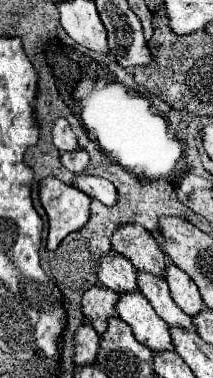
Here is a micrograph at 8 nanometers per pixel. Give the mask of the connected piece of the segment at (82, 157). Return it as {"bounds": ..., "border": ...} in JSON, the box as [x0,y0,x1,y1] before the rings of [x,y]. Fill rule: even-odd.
{"bounds":[60,148,90,174],"border":[[[78,148],[78,150],[74,150],[74,152],[62,154],[60,160],[62,160],[62,164],[64,164],[70,172],[74,172],[74,174],[82,174],[82,172],[90,166],[90,156],[88,156],[82,148]]]}

